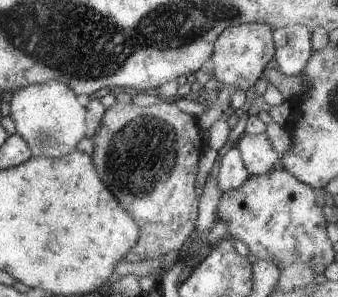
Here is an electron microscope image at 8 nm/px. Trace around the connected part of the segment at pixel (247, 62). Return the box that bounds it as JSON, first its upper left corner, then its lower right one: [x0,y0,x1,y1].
[211,22,275,92]

